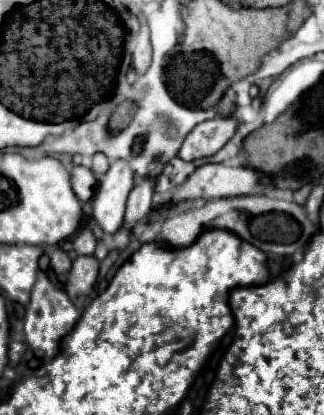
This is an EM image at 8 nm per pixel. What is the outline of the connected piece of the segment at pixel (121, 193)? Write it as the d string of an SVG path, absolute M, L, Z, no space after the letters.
M115 160L103 182L99 182L93 196L93 216L95 222L109 234L115 234L123 224L125 202L135 186L135 172L129 168L127 160Z

